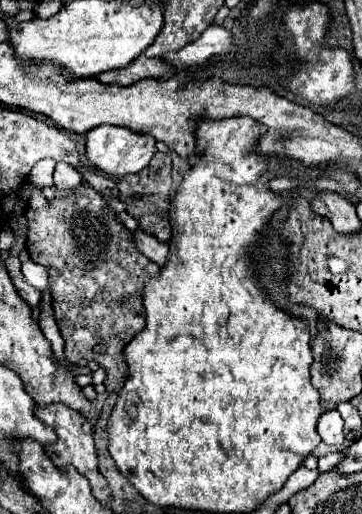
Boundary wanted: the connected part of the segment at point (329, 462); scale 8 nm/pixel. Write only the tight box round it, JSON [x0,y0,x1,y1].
[318,452,344,472]

